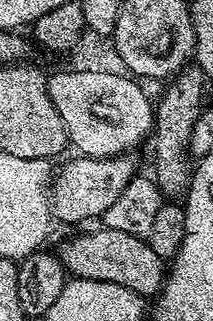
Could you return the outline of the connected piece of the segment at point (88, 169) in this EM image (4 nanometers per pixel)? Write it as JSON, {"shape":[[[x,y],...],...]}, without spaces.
{"shape":[[[117,154],[113,158],[73,157],[77,158],[63,163],[61,171],[57,170],[52,175],[51,185],[48,187],[52,217],[58,223],[59,221],[89,222],[92,218],[100,219],[139,170],[129,154]]]}

